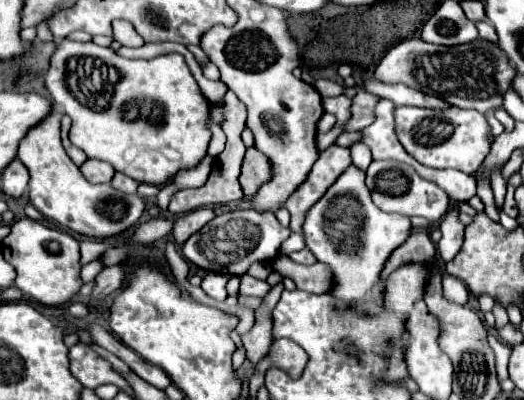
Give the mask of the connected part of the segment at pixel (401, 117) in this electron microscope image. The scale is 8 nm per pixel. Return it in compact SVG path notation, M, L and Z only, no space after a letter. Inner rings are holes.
M397 107L395 109L395 133L403 145L403 149L417 159L421 165L427 167L435 167L435 169L459 169L463 173L473 175L479 165L483 163L485 155L489 153L489 133L491 127L487 123L487 119L479 113L479 111L467 111L467 109L459 109L459 107L451 107L445 111L439 109L419 109L419 107Z

